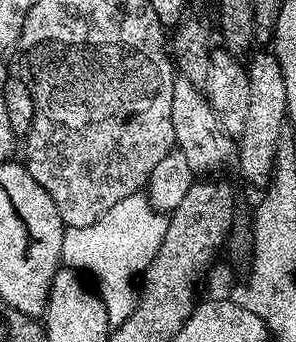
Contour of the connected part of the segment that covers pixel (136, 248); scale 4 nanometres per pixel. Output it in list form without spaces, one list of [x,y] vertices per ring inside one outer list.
[[[133,192],[128,198],[120,198],[120,202],[116,202],[108,214],[96,218],[92,226],[63,231],[62,264],[83,273],[91,272],[99,280],[96,291],[102,297],[111,326],[123,324],[132,314],[135,281],[146,271],[152,258],[156,258],[156,250],[160,250],[160,242],[164,242],[166,222],[167,217],[151,206],[149,196]]]

